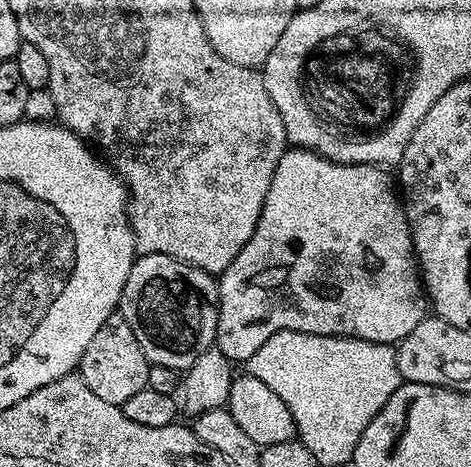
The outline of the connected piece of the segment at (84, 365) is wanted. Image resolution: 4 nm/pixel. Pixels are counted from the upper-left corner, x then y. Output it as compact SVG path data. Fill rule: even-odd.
M113 315L102 323L102 327L98 327L94 339L90 339L90 347L86 347L78 366L78 376L84 380L86 387L90 387L90 391L94 391L94 395L98 395L98 399L122 407L130 395L149 388L148 369L150 363L138 339L134 339L130 323L126 323L124 317Z

